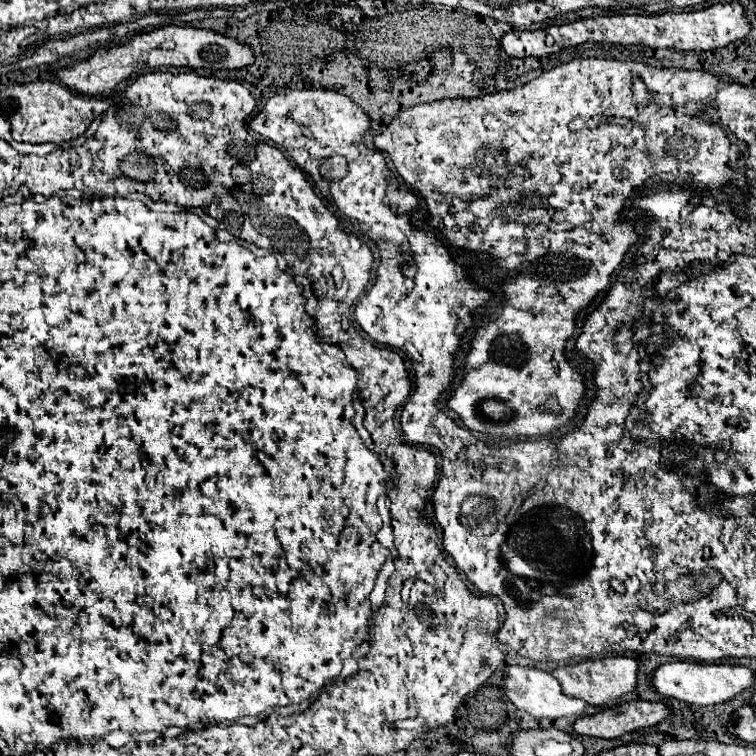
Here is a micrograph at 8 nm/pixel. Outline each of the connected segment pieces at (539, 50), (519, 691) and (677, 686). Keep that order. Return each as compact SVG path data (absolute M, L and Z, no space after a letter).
M717 3L701 11L677 11L677 13L661 13L661 15L607 15L607 17L583 19L583 21L537 29L537 31L513 29L503 35L501 45L511 57L553 55L585 41L615 43L615 45L647 45L651 49L675 47L681 51L713 51L747 37L749 31L751 31L751 23L741 3Z
M519 665L509 667L505 673L505 689L507 689L507 697L515 703L517 709L523 709L537 719L557 719L557 717L569 717L569 715L581 717L589 707L587 701L565 695L561 691L561 683L551 673L541 669L529 669Z
M675 661L665 663L653 673L653 687L665 695L693 705L717 705L731 701L743 689L753 687L755 673L743 665L727 665L727 663L695 663L695 661Z

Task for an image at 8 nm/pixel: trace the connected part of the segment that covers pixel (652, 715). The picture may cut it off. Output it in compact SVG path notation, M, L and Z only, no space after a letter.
M631 701L619 707L607 709L597 715L581 717L575 721L575 731L579 735L615 739L641 727L653 727L671 717L671 709L665 703L651 701Z

